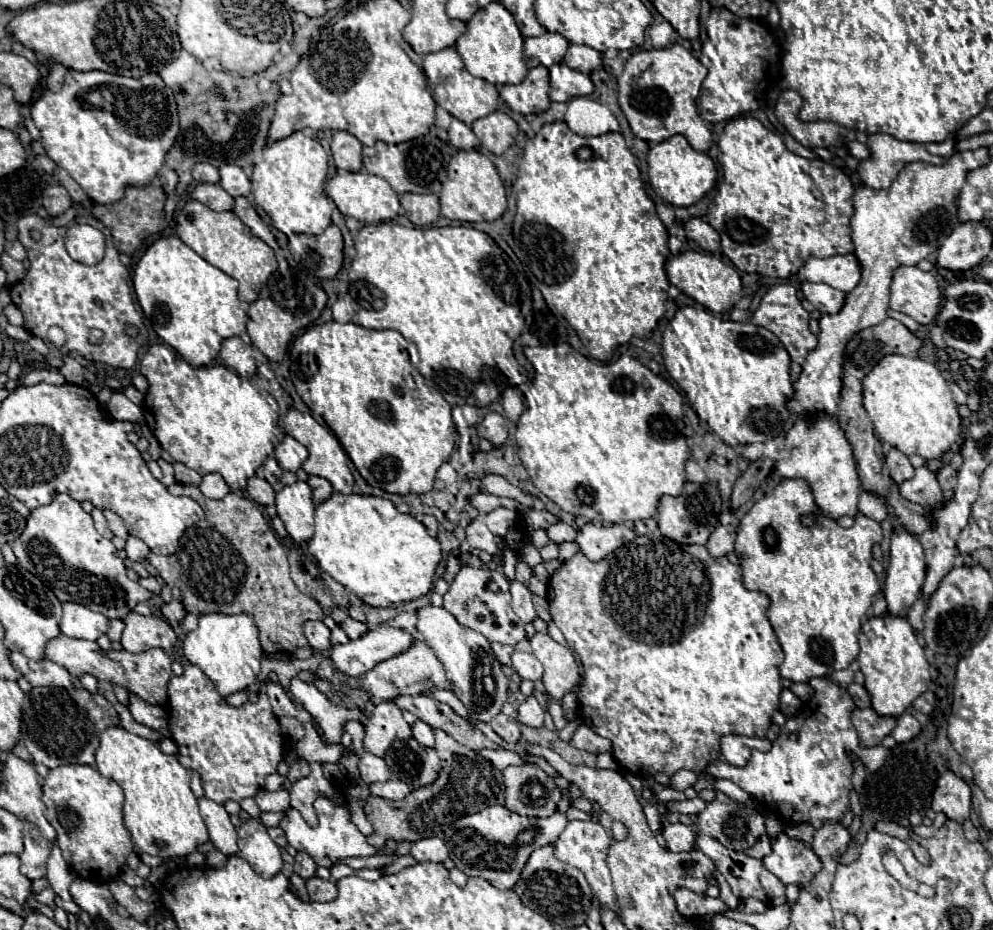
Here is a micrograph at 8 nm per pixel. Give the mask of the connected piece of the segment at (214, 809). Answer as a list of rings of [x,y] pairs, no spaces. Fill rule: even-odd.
[[[201,797],[199,809],[201,809],[201,817],[209,829],[209,837],[215,849],[219,849],[223,855],[235,855],[237,853],[237,831],[225,807]]]

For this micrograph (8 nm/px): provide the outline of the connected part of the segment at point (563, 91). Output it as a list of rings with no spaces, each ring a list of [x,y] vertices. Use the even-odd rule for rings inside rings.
[[[557,63],[549,67],[549,77],[551,77],[551,89],[549,89],[551,101],[569,101],[571,97],[593,93],[591,79],[567,67],[565,63]]]

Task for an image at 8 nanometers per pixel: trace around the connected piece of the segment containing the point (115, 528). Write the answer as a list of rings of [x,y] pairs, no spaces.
[[[103,511],[103,513],[105,513],[105,517],[107,517],[107,521],[109,521],[111,531],[113,531],[117,537],[127,539],[127,537],[129,537],[129,533],[127,533],[127,527],[125,527],[123,519],[121,519],[117,513],[113,513],[113,511]]]

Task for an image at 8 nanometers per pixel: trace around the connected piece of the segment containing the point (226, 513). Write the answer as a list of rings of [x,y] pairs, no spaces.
[[[173,483],[167,487],[173,495],[193,497],[205,511],[203,519],[187,529],[179,541],[175,555],[149,553],[147,561],[171,587],[173,597],[179,599],[189,613],[247,613],[259,627],[261,647],[265,653],[291,653],[297,647],[305,647],[303,623],[309,619],[321,619],[321,605],[303,595],[289,577],[287,551],[271,533],[269,521],[261,507],[247,497],[235,493],[223,499],[207,499],[199,487]]]

